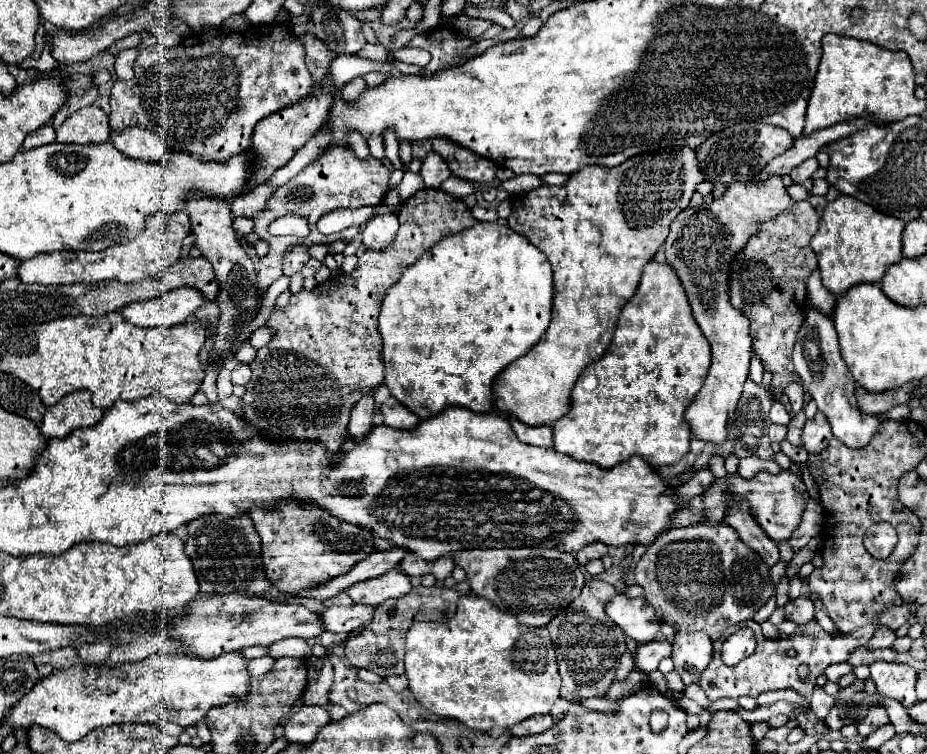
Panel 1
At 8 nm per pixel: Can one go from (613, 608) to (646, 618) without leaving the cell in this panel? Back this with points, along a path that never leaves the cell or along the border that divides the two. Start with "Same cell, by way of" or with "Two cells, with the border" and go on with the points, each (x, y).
Same cell, by way of (630, 611)

